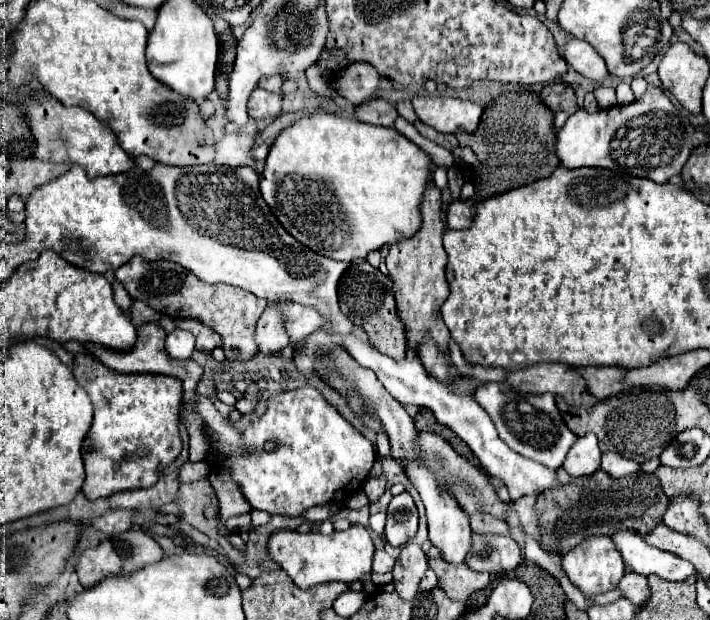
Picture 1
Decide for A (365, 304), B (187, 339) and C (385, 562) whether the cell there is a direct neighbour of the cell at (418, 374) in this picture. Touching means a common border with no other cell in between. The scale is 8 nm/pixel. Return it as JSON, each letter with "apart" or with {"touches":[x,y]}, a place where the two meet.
{"A":{"touches":[387,355]},"B":"apart","C":"apart"}

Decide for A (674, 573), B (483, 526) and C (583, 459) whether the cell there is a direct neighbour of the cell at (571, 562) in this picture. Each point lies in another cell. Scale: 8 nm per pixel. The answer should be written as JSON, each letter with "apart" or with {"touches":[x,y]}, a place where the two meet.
{"A":{"touches":[617,549]},"B":"apart","C":"apart"}

